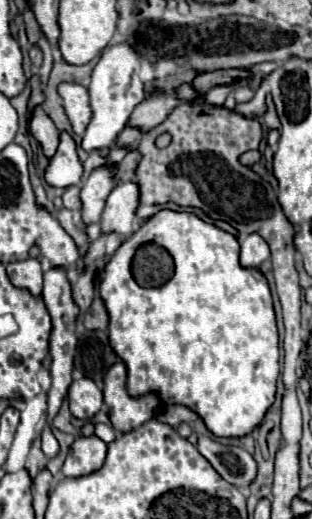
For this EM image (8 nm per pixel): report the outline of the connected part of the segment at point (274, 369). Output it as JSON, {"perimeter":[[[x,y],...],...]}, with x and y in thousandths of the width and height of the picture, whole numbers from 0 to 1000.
{"perimeter":[[[516,405],[490,420],[478,420],[407,466],[394,466],[381,474],[381,482],[369,486],[356,505],[324,520],[317,559],[324,559],[324,574],[337,578],[337,590],[349,601],[349,659],[356,659],[356,671],[375,678],[375,686],[407,705],[407,755],[420,763],[465,763],[465,759],[497,755],[522,778],[599,782],[606,790],[638,798],[638,805],[657,813],[663,829],[683,832],[689,840],[772,844],[772,840],[804,836],[830,821],[849,794],[881,775],[881,751],[888,751],[881,740],[888,740],[888,728],[901,717],[901,709],[894,709],[894,644],[888,644],[881,601],[875,601],[856,536],[837,524],[811,520],[811,516],[779,516],[766,509],[766,466],[753,455],[638,424],[612,408]]]}

